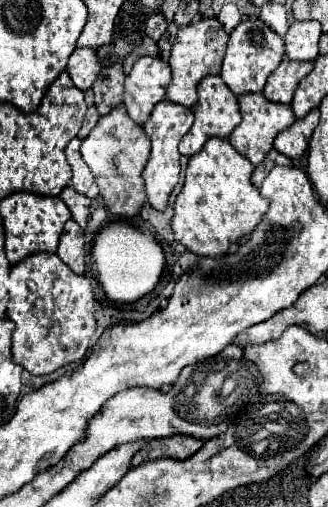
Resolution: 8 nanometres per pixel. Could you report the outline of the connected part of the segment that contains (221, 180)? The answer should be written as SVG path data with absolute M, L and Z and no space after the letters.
M209 139L199 153L189 159L183 191L175 201L171 229L175 239L199 257L215 257L229 249L239 237L249 235L265 215L269 201L251 183L253 165L239 155L227 139Z

